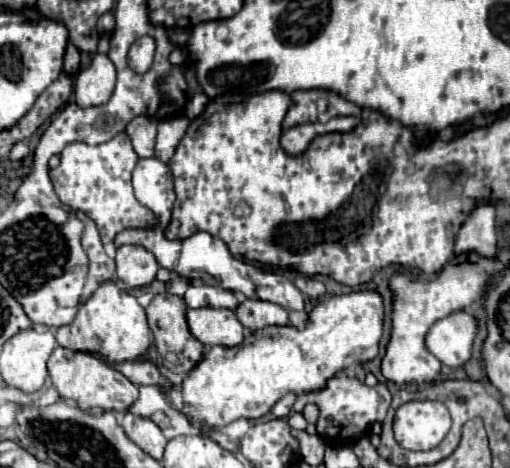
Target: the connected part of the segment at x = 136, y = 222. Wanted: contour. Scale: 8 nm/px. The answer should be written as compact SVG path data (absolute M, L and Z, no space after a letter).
M121 132L99 146L89 146L85 142L67 144L61 152L61 164L49 172L61 204L83 210L95 222L105 244L111 242L121 230L159 226L159 218L149 208L139 204L133 194L131 172L137 160L139 156L131 146L129 136Z

